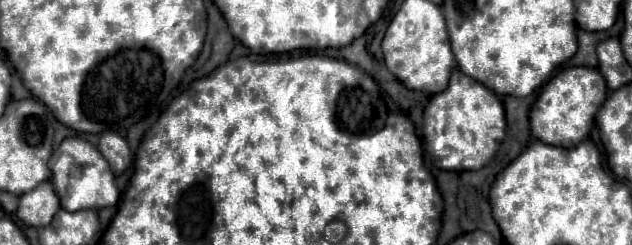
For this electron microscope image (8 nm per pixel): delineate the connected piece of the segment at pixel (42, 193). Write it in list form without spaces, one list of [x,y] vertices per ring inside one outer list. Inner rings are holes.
[[[44,181],[36,189],[28,191],[28,195],[20,197],[20,207],[16,211],[16,217],[28,227],[44,227],[52,221],[58,209],[60,209],[60,199],[54,193],[52,183]]]

